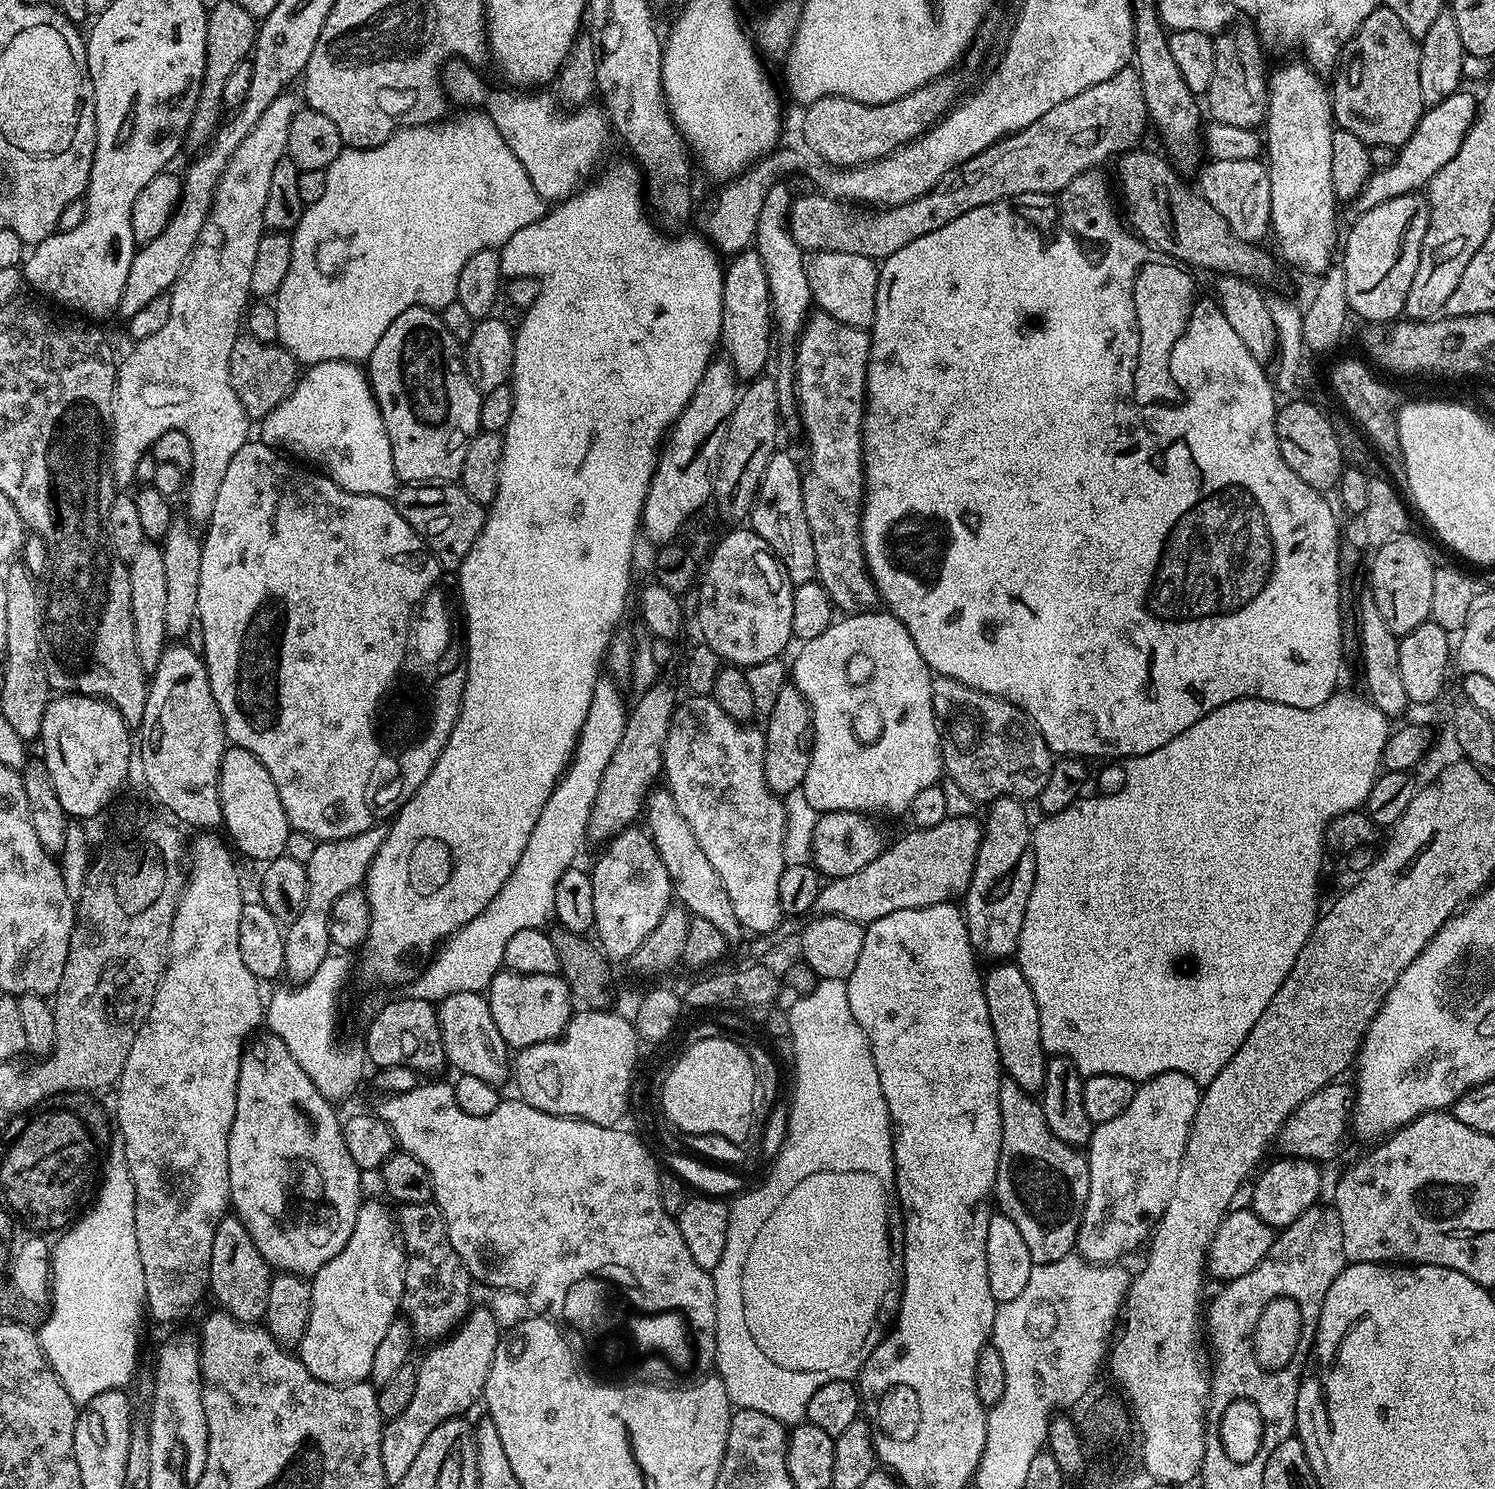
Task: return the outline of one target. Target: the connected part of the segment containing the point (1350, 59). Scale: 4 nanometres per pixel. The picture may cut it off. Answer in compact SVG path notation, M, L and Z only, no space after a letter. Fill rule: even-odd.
M1383 6L1376 8L1374 14L1370 14L1370 18L1366 18L1366 22L1362 22L1358 26L1356 33L1340 49L1340 59L1336 61L1332 78L1332 84L1330 80L1332 119L1339 127L1350 130L1350 134L1358 134L1358 138L1362 138L1362 142L1366 145L1377 144L1378 146L1390 146L1395 149L1399 149L1400 145L1408 141L1410 134L1414 134L1414 130L1420 121L1420 116L1426 110L1426 105L1422 98L1422 82L1420 81L1420 45L1417 37L1412 36L1410 30L1406 30L1406 26L1402 26L1402 21L1398 19L1398 14L1394 14L1394 10Z

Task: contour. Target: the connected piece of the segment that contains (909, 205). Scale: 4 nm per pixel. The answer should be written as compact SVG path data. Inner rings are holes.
M1135 67L1123 68L1114 78L1106 78L1106 82L1098 82L1098 86L1090 86L1082 90L1082 94L1074 94L1074 98L1066 98L1066 102L1058 102L1054 110L1046 110L1038 122L1026 126L1021 132L1013 132L1005 136L997 144L990 145L982 154L970 158L960 165L958 171L946 174L925 196L914 198L910 202L900 204L896 208L883 210L865 210L848 202L831 200L823 194L816 196L797 195L788 211L788 229L794 242L808 254L817 252L849 252L863 254L871 260L882 262L894 250L902 250L906 242L914 242L914 238L922 238L922 234L930 234L930 230L939 230L954 222L962 214L974 210L978 206L993 204L999 200L1009 200L1011 196L1030 194L1059 194L1074 179L1084 172L1095 169L1107 156L1119 157L1133 151L1136 144L1144 136L1144 127L1149 127L1148 107L1142 94L1142 82Z

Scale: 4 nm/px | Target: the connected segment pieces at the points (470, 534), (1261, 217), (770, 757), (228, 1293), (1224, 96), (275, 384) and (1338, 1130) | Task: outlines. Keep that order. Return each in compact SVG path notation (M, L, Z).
M456 482L409 483L395 493L394 503L398 514L410 522L412 529L424 539L424 545L445 570L459 569L484 528L485 505L474 502L474 498L470 498L470 494L466 494L466 490Z
M1259 159L1222 162L1208 160L1200 172L1198 191L1214 210L1226 220L1226 226L1239 240L1259 245L1260 239L1269 233L1272 223L1270 214L1270 174Z
M789 682L782 686L774 710L766 713L768 725L763 725L764 734L764 769L766 770L766 782L770 790L783 798L795 788L801 787L806 778L806 770L810 770L810 754L812 753L812 711L808 709L806 698L796 689L796 685Z
M225 1214L223 1218L218 1222L218 1230L214 1230L214 1244L210 1250L210 1278L208 1283L210 1285L211 1295L216 1295L216 1300L223 1311L228 1312L238 1322L243 1324L260 1324L263 1321L264 1315L266 1314L266 1298L270 1298L270 1282L274 1275L273 1269L268 1267L268 1263L262 1258L262 1254L258 1250L258 1246L254 1246L254 1238L250 1238L250 1234L246 1230L246 1226L242 1223L235 1214Z
M1236 22L1233 23L1223 34L1217 35L1214 43L1216 45L1216 53L1214 54L1214 78L1210 78L1210 86L1206 93L1206 99L1208 99L1208 108L1206 104L1207 115L1209 112L1209 117L1211 117L1212 120L1226 122L1226 126L1242 126L1243 128L1251 128L1253 130L1259 129L1268 115L1268 76L1266 75L1266 68L1264 72L1264 56L1260 53L1260 48L1262 49L1261 41L1258 39L1255 31L1253 31L1251 27L1245 26L1245 28L1243 28L1239 22Z
M247 334L237 336L234 350L230 350L230 382L249 421L259 422L266 414L270 414L274 406L278 406L288 397L297 379L298 361L288 353L287 348L279 343L258 342Z
M1333 1082L1325 1088L1319 1088L1310 1098L1306 1098L1296 1107L1296 1111L1286 1118L1280 1127L1278 1145L1285 1157L1299 1156L1302 1160L1325 1162L1332 1160L1340 1152L1344 1144L1344 1135L1350 1132L1350 1121L1354 1107L1354 1092L1344 1082Z

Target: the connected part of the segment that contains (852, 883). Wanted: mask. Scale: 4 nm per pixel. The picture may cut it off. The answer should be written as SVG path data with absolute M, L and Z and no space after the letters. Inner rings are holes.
M975 815L949 816L947 820L938 822L938 826L913 827L912 832L906 833L901 840L896 840L893 844L891 841L878 854L878 858L870 862L870 866L862 866L862 870L857 870L855 874L846 874L846 878L828 880L821 887L818 902L814 902L812 912L816 916L841 916L867 926L878 918L886 918L886 914L894 914L894 910L925 908L959 901L970 886L972 867L976 865L978 850L984 837L981 821L976 819Z

